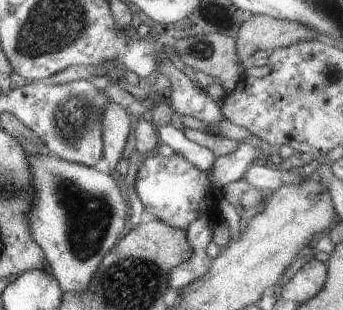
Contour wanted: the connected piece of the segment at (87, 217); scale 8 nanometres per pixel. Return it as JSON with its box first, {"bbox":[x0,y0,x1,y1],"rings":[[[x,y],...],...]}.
{"bbox":[28,152,130,294],"rings":[[[44,152],[28,156],[28,162],[32,166],[32,186],[34,186],[34,202],[28,214],[30,234],[34,242],[44,251],[52,274],[58,280],[63,292],[80,294],[87,290],[105,254],[108,254],[112,246],[125,234],[126,215],[130,212],[129,204],[127,199],[124,200],[121,196],[114,173],[106,174],[94,167],[73,163]]]}

